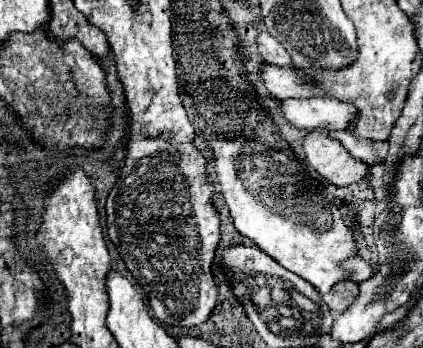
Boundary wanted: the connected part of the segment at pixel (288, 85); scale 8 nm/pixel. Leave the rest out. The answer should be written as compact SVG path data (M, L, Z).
M263 66L259 72L259 80L263 82L267 94L271 98L307 98L307 96L321 96L323 92L309 82L301 82L295 78L293 70L281 66Z

